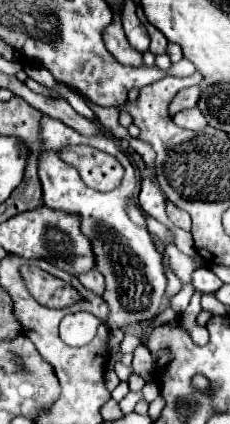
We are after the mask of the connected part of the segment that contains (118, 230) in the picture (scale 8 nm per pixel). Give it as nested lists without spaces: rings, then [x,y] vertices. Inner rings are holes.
[[[43,117],[43,141],[45,141],[45,153],[43,161],[39,163],[43,203],[63,213],[75,213],[81,219],[81,233],[91,243],[95,255],[95,269],[105,277],[103,299],[109,305],[109,315],[103,319],[103,323],[111,331],[115,331],[131,325],[141,325],[143,321],[153,321],[161,311],[167,287],[165,255],[159,253],[149,231],[145,227],[135,225],[127,215],[127,205],[135,201],[135,191],[137,191],[135,169],[129,157],[119,149],[117,141],[111,135],[99,131],[97,135],[85,137],[51,117]],[[65,145],[91,145],[99,151],[117,157],[119,163],[125,167],[123,183],[109,193],[101,193],[87,187],[79,177],[77,169],[57,157],[55,151]]]

